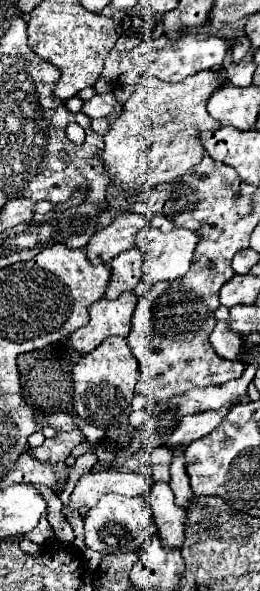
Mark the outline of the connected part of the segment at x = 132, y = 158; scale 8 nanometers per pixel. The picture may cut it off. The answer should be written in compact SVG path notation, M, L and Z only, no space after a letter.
M203 70L181 82L163 82L155 76L141 76L133 94L123 104L121 114L105 134L105 146L97 152L103 168L111 176L111 184L119 192L139 194L145 184L155 188L157 184L171 182L197 166L205 150L197 138L201 130L215 130L221 124L209 116L205 104L215 88L223 82L213 76L213 70Z

